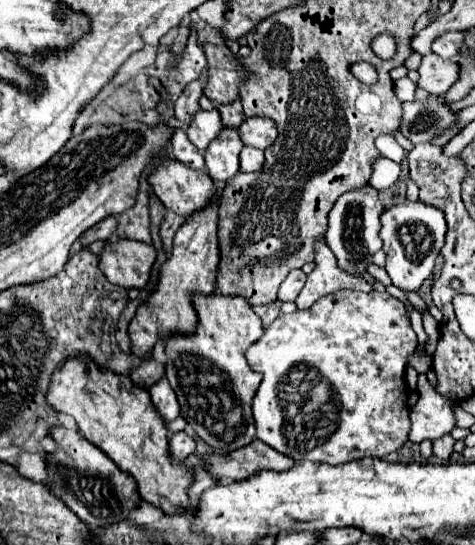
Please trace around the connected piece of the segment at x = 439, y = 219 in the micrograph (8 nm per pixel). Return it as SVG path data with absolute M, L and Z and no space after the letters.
M397 195L397 201L389 205L381 213L381 231L379 237L383 241L383 251L387 255L385 269L393 281L393 285L401 287L403 291L417 291L421 283L431 275L435 257L441 253L445 245L445 213L429 203L411 201L407 197Z

